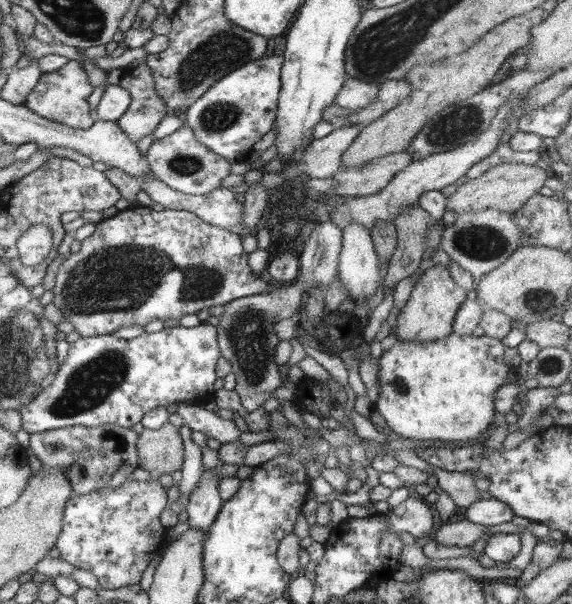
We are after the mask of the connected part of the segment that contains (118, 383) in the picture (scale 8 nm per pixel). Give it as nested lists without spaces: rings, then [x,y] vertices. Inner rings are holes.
[[[202,323],[190,328],[166,327],[154,333],[144,332],[134,339],[122,339],[114,334],[79,338],[71,343],[54,381],[36,399],[21,405],[22,428],[29,434],[72,425],[100,427],[114,423],[128,428],[154,409],[166,408],[172,403],[191,404],[198,397],[214,396],[214,381],[218,379],[216,365],[220,359],[216,329],[214,325]]]

